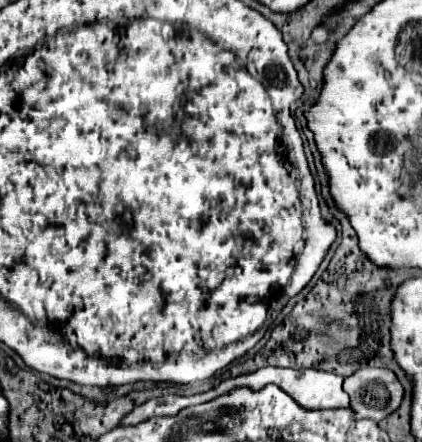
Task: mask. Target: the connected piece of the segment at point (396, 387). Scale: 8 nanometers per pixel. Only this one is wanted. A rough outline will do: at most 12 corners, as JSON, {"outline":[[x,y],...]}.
{"outline":[[388,368],[344,380],[354,418],[384,420],[404,386]]}

